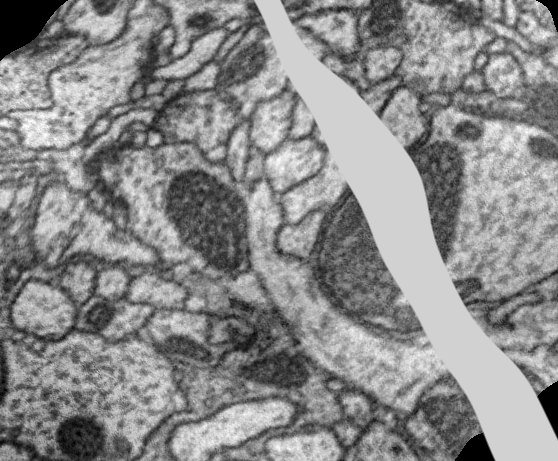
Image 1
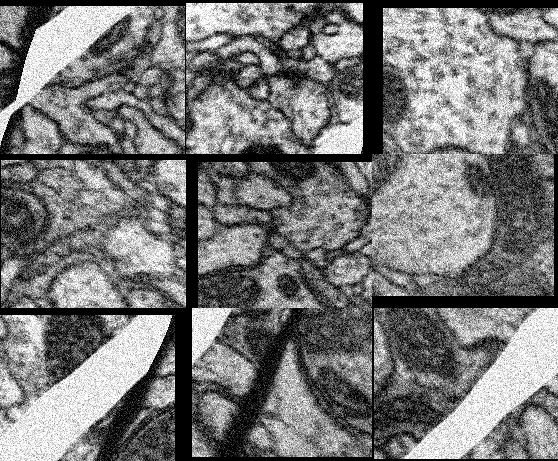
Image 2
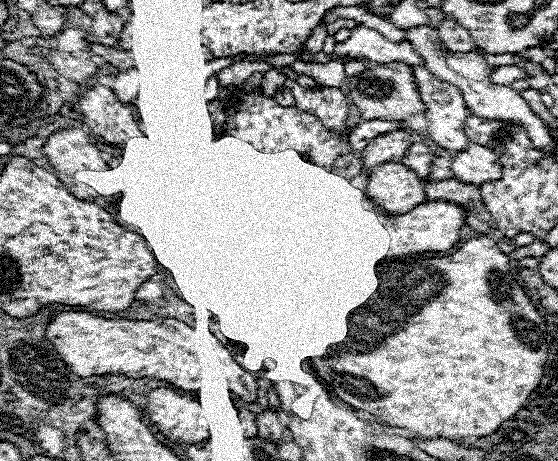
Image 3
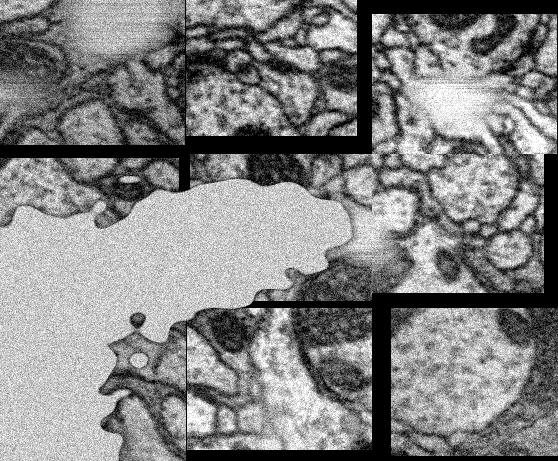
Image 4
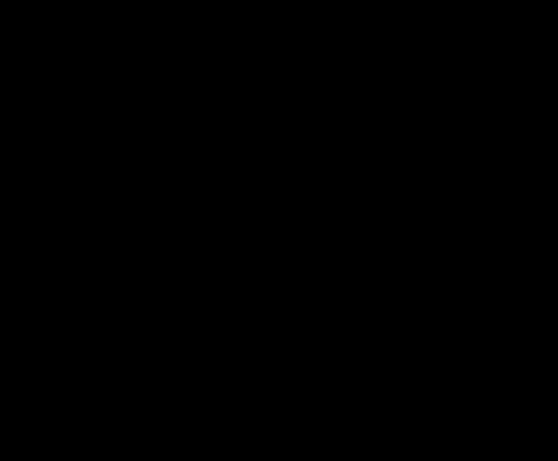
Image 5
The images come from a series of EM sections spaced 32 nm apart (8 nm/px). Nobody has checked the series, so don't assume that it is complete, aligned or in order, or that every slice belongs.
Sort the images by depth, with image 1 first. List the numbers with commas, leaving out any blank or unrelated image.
1, 2, 4, 3

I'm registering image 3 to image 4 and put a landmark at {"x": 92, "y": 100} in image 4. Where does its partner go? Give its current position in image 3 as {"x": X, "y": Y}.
{"x": 70, "y": 126}

